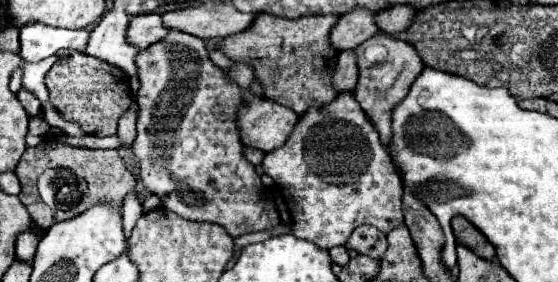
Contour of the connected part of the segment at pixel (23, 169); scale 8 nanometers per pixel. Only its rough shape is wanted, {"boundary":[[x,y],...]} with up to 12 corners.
{"boundary":[[28,147],[18,197],[42,231],[136,187],[116,149]]}

